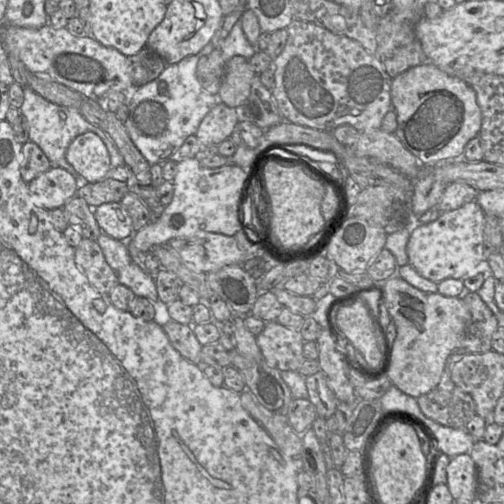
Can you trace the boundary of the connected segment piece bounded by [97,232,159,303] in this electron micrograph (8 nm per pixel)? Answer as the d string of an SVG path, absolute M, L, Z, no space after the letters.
M101 233L97 238L105 259L115 271L119 283L130 288L136 296L155 302L159 299L154 275L133 262L128 245L124 241L116 240Z

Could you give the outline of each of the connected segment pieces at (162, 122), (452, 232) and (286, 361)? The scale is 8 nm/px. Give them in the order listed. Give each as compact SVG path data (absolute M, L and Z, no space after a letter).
M209 42L197 54L168 64L155 80L130 91L129 115L124 125L132 142L150 165L182 160L177 158L177 151L188 136L196 134L202 119L220 102L218 95L206 92L196 77L199 59L213 49Z
M476 201L443 212L433 222L415 224L407 243L408 261L422 277L439 283L448 278L464 279L479 273L479 263L486 259L484 239L485 213Z
M277 321L266 322L263 331L256 336L256 342L264 361L279 371L297 371L305 360L300 331Z

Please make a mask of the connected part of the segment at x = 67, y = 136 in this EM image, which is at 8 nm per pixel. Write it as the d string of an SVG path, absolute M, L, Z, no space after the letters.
M30 87L24 88L24 102L19 108L21 115L27 120L29 126L29 139L37 144L49 159L51 166L61 167L67 170L75 179L77 189L89 183L66 160L66 151L71 142L85 132L91 131L97 134L107 147L110 155L111 168L125 165L124 159L110 136L100 127L88 122L79 109L69 108L54 104L33 91Z

